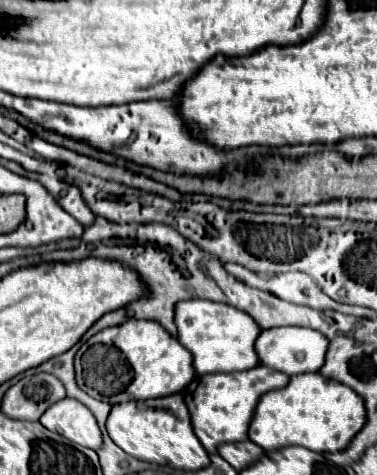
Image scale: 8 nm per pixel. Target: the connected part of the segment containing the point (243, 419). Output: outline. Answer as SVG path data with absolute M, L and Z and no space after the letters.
M259 365L249 371L239 371L239 373L207 373L203 377L197 377L183 391L185 403L191 413L195 435L199 437L199 441L209 453L217 453L217 447L223 443L245 441L249 423L253 419L253 413L261 395L273 389L281 389L287 383L289 383L289 375L265 365Z

